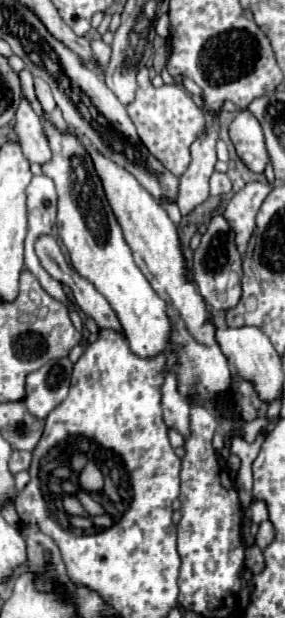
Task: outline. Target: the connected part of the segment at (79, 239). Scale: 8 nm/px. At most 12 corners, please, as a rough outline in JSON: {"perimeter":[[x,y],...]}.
{"perimeter":[[43,124],[57,228],[129,348],[171,344],[167,304],[135,266],[93,162]]}

